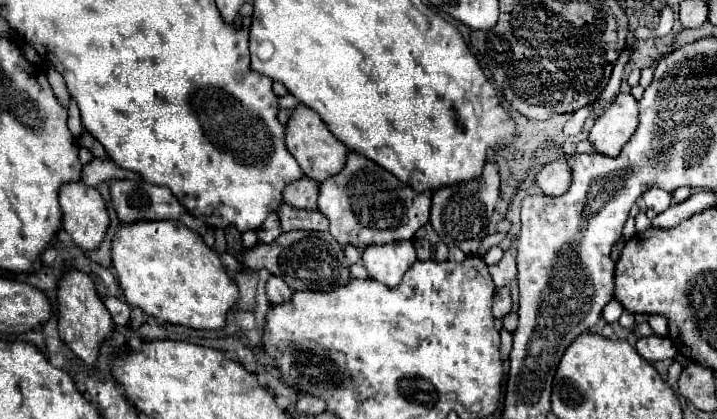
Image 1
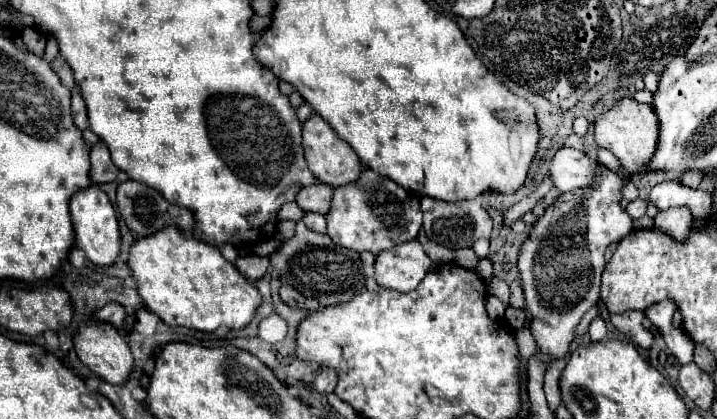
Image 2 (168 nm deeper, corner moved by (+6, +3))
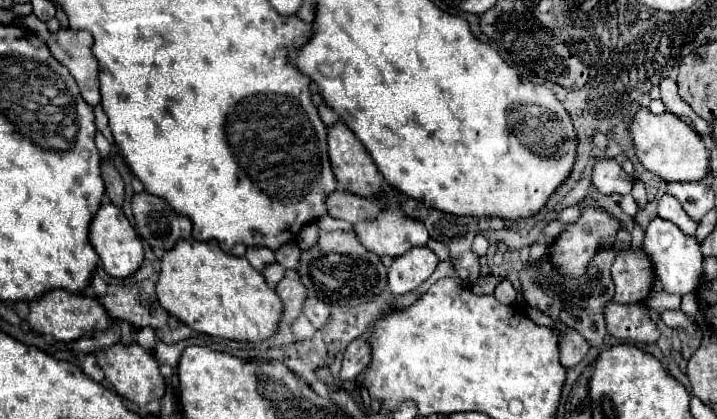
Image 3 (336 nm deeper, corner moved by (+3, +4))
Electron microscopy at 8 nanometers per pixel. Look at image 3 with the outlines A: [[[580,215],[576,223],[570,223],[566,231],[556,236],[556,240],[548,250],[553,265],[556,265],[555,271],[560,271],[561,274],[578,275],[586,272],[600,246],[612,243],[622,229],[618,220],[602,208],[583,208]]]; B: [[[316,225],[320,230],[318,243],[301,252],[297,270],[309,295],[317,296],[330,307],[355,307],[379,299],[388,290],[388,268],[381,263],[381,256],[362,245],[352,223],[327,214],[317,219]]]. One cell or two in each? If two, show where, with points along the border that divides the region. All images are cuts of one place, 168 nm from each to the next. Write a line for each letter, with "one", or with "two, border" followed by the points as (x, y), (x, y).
A: one
B: two, border (352, 229), (336, 229), (320, 231)

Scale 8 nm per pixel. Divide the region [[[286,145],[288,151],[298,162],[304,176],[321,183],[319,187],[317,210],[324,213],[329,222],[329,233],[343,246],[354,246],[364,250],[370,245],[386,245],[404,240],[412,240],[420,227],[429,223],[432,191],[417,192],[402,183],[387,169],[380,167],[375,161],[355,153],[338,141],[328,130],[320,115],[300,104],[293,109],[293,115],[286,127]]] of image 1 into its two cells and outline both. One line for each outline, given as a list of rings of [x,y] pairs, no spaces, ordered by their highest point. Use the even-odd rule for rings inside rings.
[[[300,104],[293,109],[293,115],[286,127],[285,141],[288,151],[298,162],[304,176],[318,183],[340,174],[347,162],[349,149],[328,130],[320,115],[306,105]]]
[[[352,151],[340,174],[321,183],[317,210],[327,217],[332,238],[364,250],[370,245],[412,240],[429,223],[431,201],[431,190],[417,192],[375,161]]]

